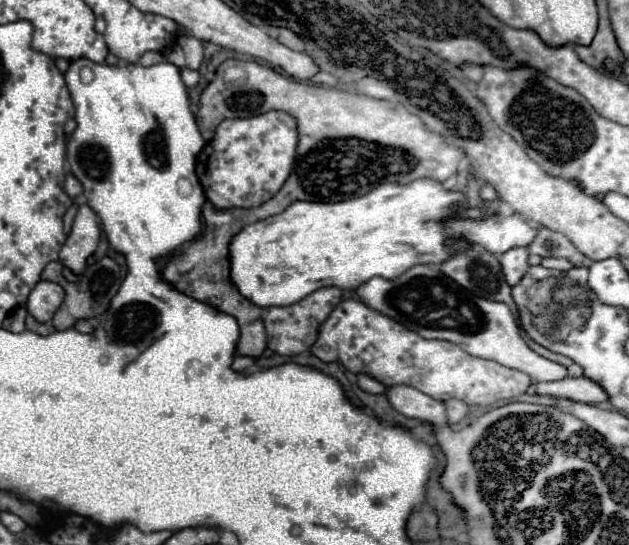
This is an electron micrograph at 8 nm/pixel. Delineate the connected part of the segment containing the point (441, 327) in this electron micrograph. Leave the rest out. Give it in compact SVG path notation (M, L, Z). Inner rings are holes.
M418 264L418 266L410 268L408 272L404 272L402 276L394 278L394 280L382 280L382 278L376 276L376 278L370 278L368 282L364 282L356 292L358 292L358 296L362 298L362 302L366 306L374 308L376 312L382 312L384 316L390 316L392 320L398 320L402 326L410 328L412 332L418 332L424 338L438 338L438 340L454 342L454 344L458 344L462 350L466 350L472 356L494 360L494 362L498 362L498 364L502 364L506 368L514 368L514 370L526 372L536 382L550 382L550 380L566 378L566 368L562 364L546 360L546 358L542 358L540 354L536 354L534 350L528 348L528 344L522 340L520 328L516 324L516 318L512 316L510 308L504 302L492 302L492 300L474 296L472 292L464 290L460 284L450 280L446 274L442 274L434 266Z

